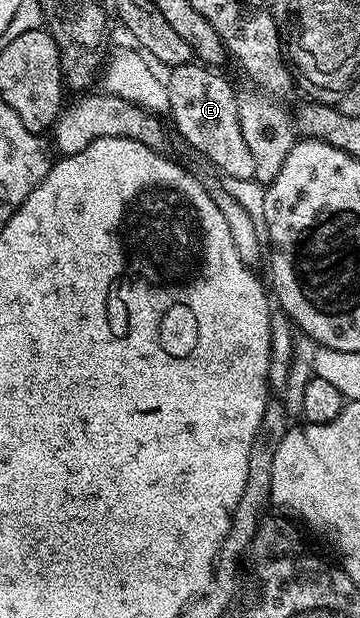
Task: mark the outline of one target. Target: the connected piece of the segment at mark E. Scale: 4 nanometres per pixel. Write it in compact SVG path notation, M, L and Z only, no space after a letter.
M191 61L179 67L169 68L165 76L168 93L169 118L174 118L174 127L182 134L182 139L194 151L199 151L214 167L219 167L221 174L228 177L253 179L256 173L256 161L244 141L244 133L240 133L240 113L238 112L238 91L224 76L221 70L198 61Z

